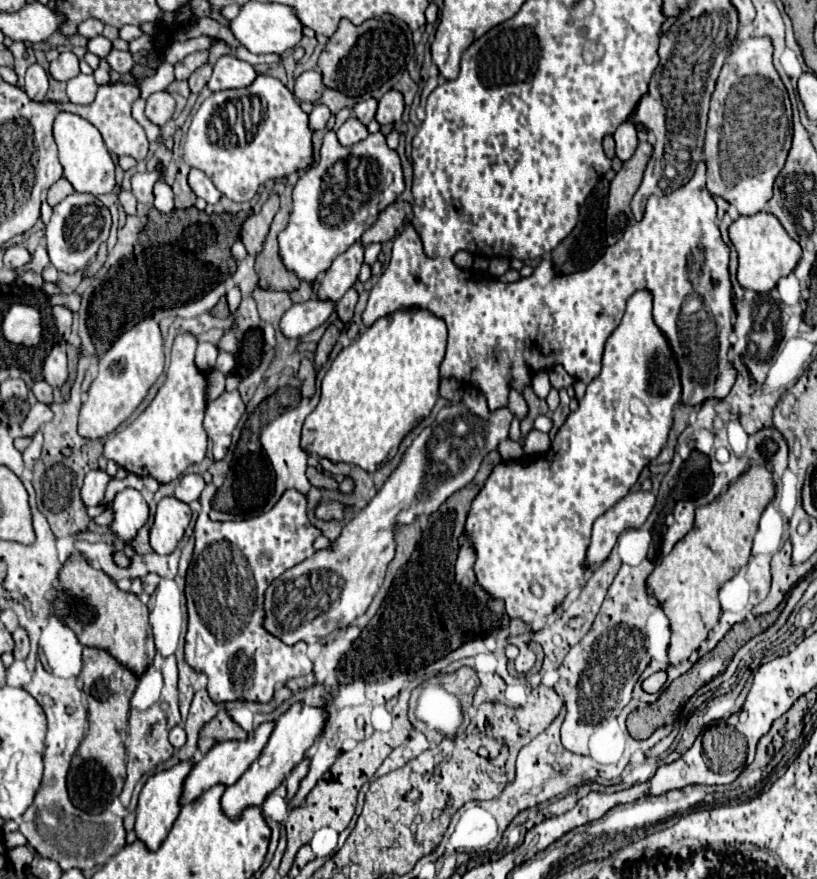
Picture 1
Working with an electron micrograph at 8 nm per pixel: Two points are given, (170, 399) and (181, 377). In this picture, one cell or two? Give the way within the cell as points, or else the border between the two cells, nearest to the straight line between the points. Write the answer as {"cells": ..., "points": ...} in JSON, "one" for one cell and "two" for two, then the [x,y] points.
{"cells":"one","points":[[170,386]]}

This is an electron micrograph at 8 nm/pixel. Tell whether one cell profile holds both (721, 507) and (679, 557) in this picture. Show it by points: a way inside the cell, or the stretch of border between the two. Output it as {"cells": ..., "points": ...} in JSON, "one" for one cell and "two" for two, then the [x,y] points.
{"cells":"one","points":[[687,557]]}

